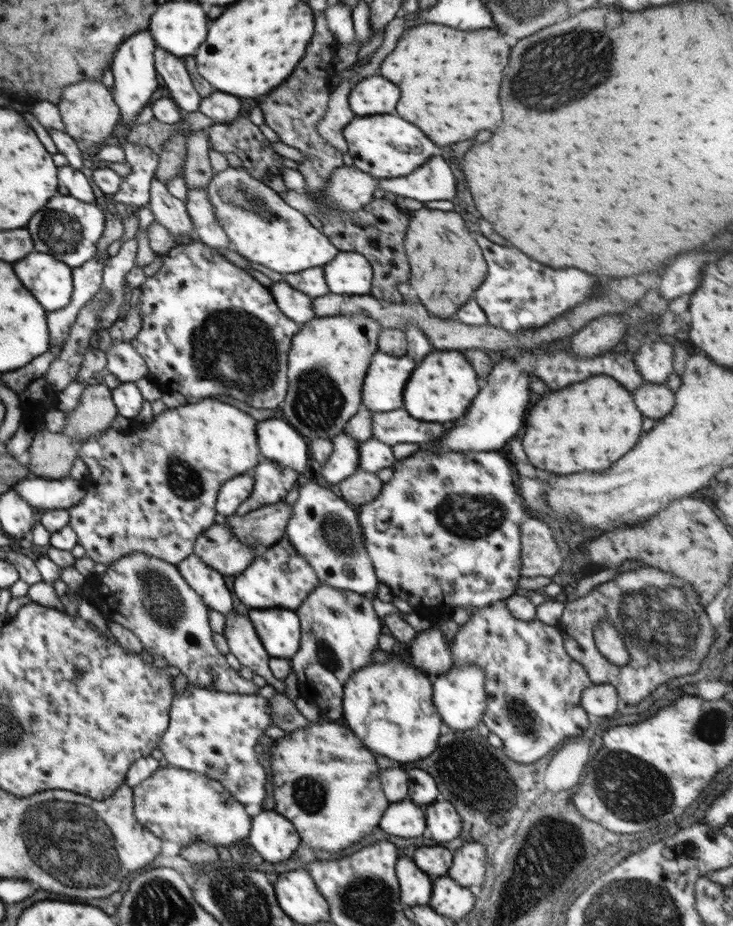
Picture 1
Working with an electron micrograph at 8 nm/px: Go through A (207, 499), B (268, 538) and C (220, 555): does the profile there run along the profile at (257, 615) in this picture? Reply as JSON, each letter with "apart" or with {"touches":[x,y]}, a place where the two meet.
{"A":"apart","B":"apart","C":"apart"}

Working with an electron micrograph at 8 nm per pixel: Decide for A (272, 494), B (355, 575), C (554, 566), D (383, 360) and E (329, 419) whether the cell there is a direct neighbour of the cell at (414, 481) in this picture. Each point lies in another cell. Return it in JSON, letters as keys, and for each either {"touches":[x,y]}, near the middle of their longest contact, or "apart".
{"A":"apart","B":{"touches":[365,546]},"C":{"touches":[520,545]},"D":"apart","E":"apart"}

